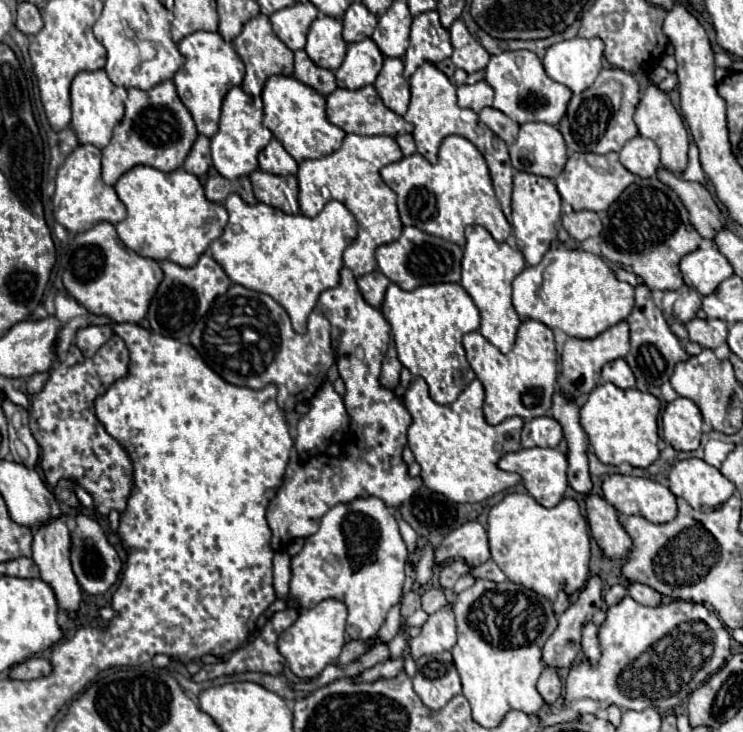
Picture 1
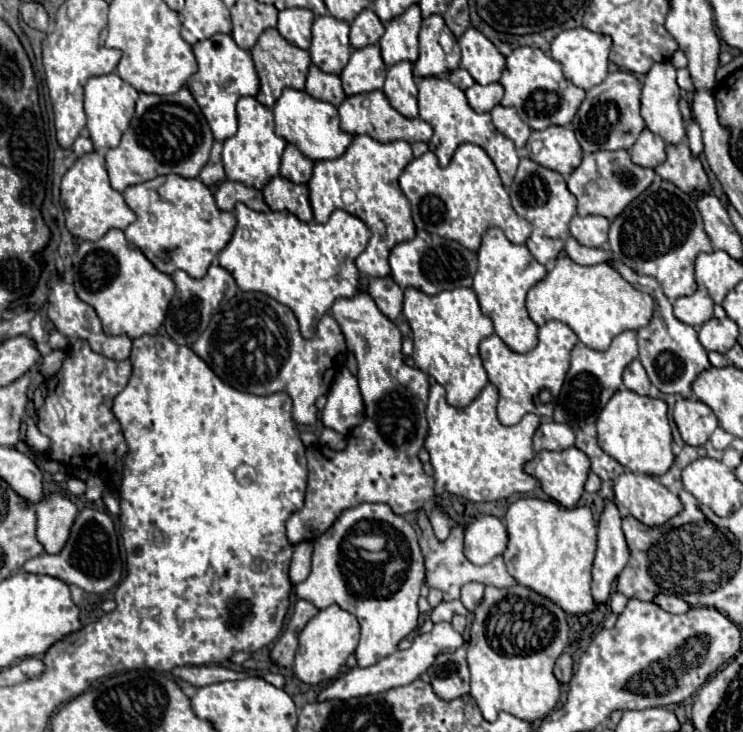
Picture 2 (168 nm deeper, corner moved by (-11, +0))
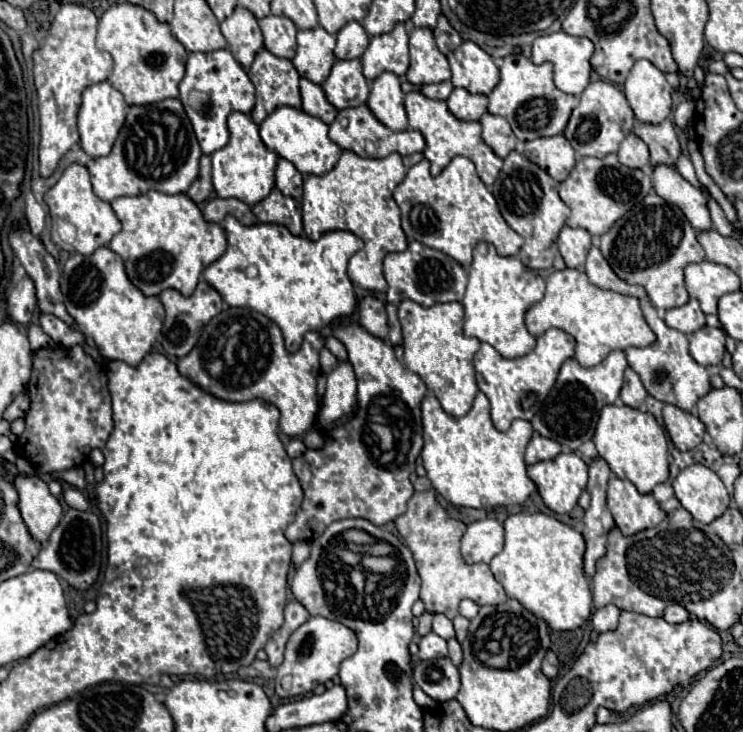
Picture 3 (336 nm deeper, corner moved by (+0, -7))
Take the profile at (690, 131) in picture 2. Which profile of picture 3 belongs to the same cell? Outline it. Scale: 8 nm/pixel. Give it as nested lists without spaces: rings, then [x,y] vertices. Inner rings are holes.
[[[685,99],[683,103],[679,103],[679,107],[675,109],[673,113],[673,121],[679,129],[685,129],[687,127],[687,121],[693,117],[693,111],[695,111],[695,101],[691,99]]]

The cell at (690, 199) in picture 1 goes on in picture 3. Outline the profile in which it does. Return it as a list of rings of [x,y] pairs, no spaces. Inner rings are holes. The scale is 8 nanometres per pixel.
[[[665,119],[665,123],[661,123],[661,125],[640,122],[633,128],[633,131],[647,143],[647,147],[651,151],[651,167],[653,169],[657,165],[675,167],[677,159],[681,157],[681,147],[679,147],[679,139],[677,139],[675,125],[671,119]]]

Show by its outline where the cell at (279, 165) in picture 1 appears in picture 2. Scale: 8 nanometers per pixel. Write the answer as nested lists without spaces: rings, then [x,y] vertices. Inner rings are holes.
[[[288,144],[282,154],[280,176],[292,180],[294,184],[308,184],[312,178],[312,166],[314,162],[310,158],[306,158],[294,144]]]

